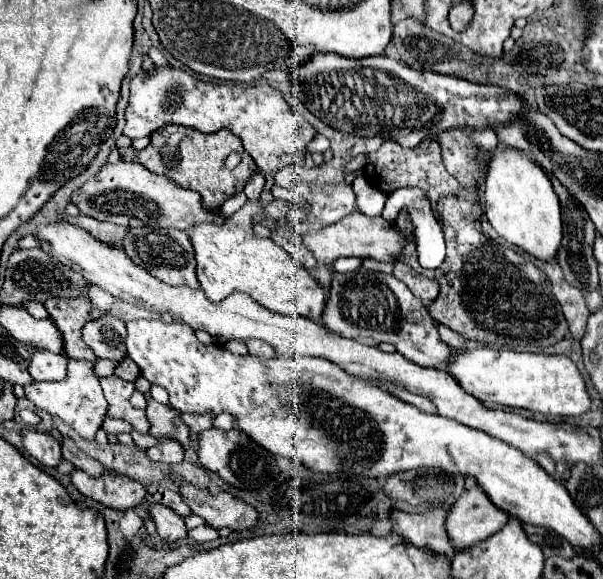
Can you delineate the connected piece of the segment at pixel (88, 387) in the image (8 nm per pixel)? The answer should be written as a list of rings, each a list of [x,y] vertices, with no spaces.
[[[69,359],[69,373],[65,381],[57,383],[31,383],[31,387],[25,387],[25,395],[29,401],[35,403],[37,409],[59,417],[63,423],[73,427],[79,435],[87,440],[95,439],[97,431],[101,429],[103,421],[107,419],[109,403],[103,397],[99,379],[93,375],[93,365],[87,361],[75,361]]]

